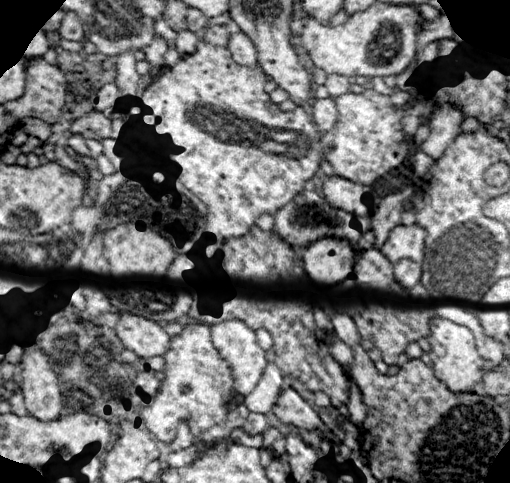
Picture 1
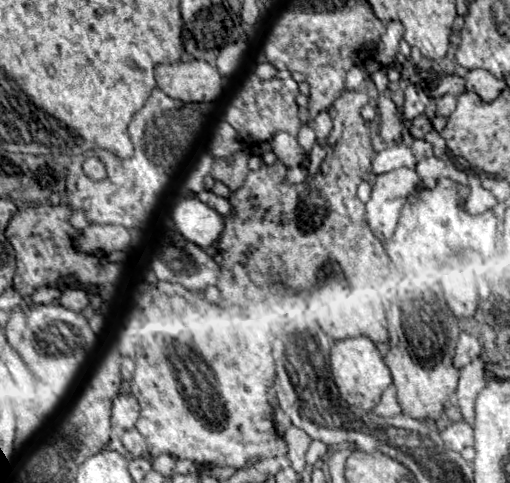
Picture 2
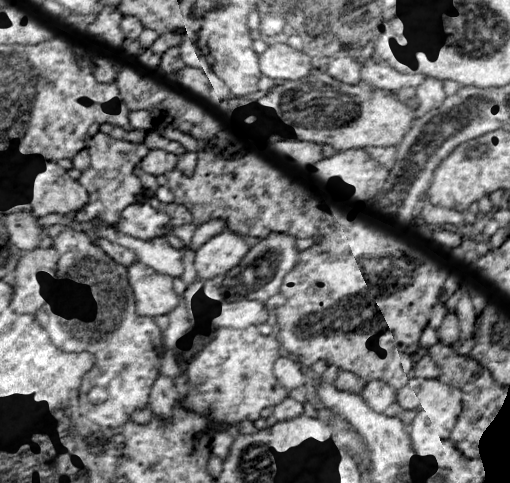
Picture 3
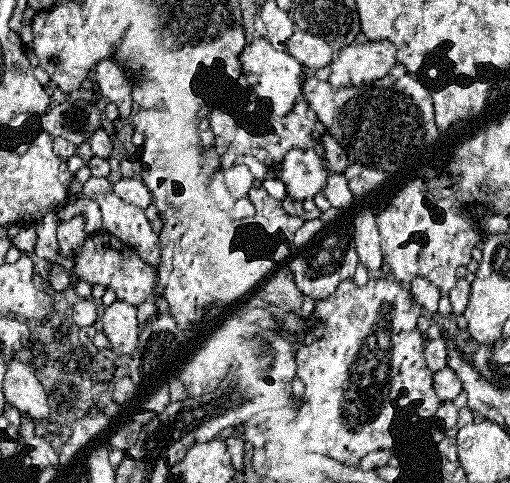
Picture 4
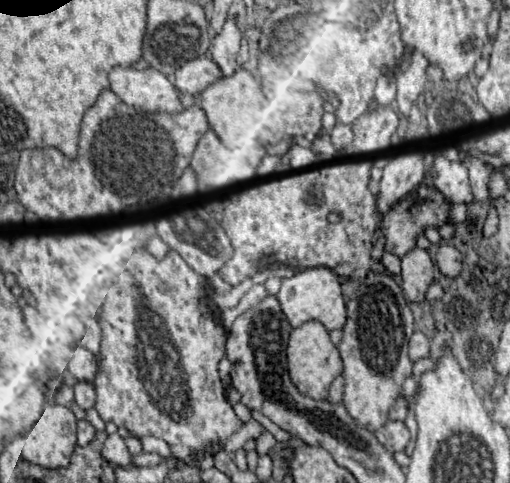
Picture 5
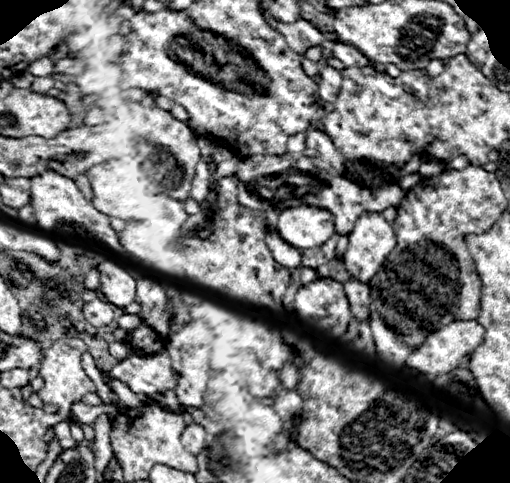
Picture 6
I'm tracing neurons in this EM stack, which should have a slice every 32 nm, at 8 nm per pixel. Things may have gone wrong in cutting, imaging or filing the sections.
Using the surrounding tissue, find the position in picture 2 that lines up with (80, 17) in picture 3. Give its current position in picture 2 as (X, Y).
(450, 57)

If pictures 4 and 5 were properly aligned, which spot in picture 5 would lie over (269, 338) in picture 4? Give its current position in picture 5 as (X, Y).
(251, 316)

